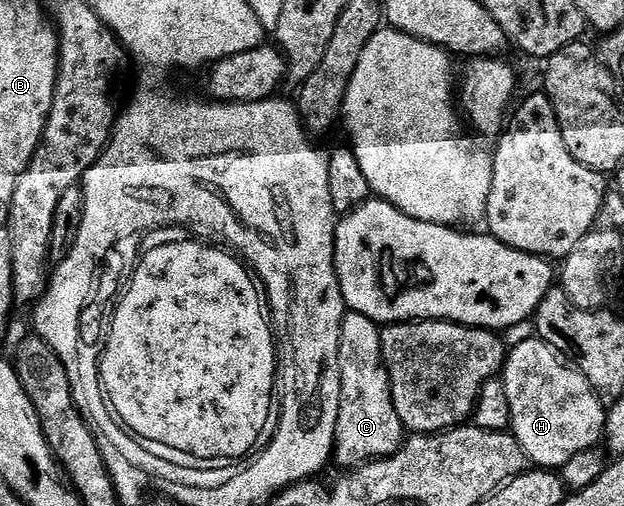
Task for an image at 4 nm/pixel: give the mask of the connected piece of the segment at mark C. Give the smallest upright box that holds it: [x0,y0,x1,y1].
[333,311,405,467]

